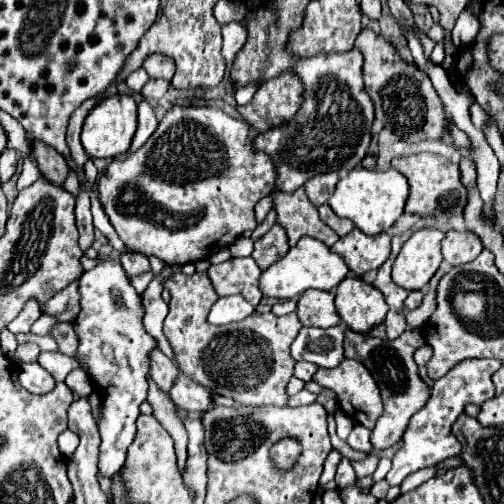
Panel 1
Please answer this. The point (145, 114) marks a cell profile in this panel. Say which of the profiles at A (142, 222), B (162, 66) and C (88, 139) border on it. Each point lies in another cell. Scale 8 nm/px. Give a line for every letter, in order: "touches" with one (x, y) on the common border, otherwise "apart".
A: touches (147, 139)
B: apart
C: touches (137, 127)

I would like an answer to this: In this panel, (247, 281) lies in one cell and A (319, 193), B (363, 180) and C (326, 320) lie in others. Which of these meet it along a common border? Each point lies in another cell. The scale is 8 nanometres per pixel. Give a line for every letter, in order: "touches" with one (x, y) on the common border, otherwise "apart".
A: apart
B: apart
C: apart

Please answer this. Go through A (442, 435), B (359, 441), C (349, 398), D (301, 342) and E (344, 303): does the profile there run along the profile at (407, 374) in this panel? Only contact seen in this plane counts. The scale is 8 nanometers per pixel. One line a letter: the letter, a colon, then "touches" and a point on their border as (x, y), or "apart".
A: touches (414, 413)
B: touches (370, 441)
C: touches (376, 384)
D: touches (343, 344)
E: touches (356, 331)

